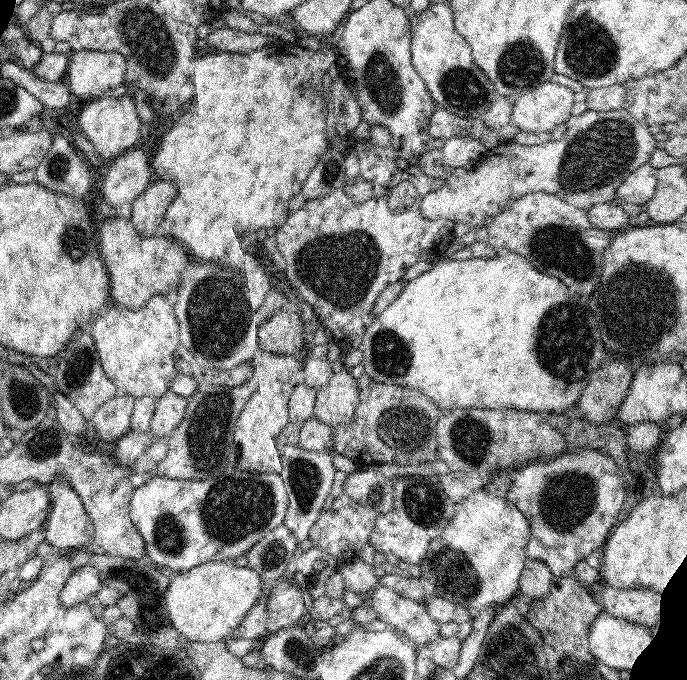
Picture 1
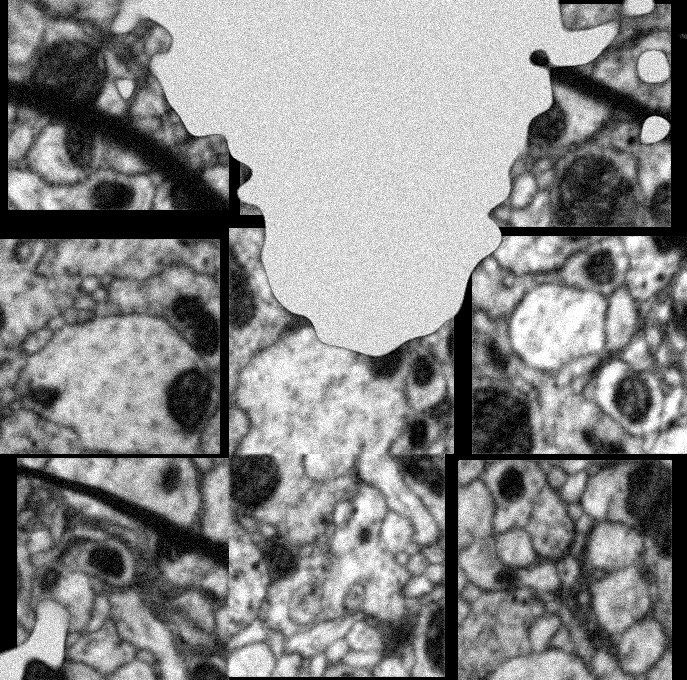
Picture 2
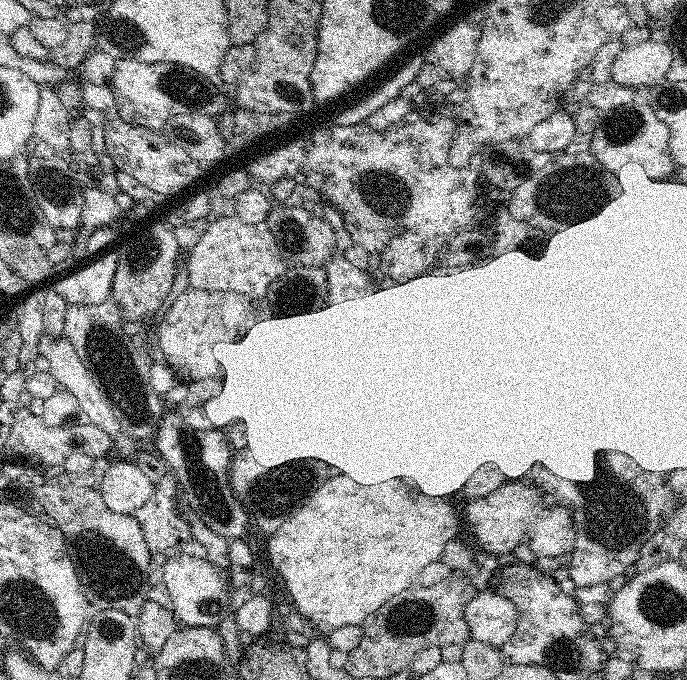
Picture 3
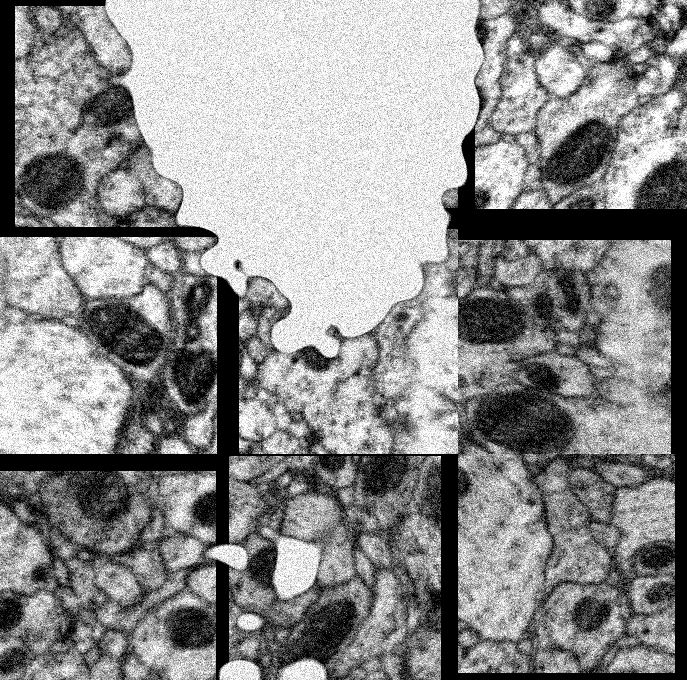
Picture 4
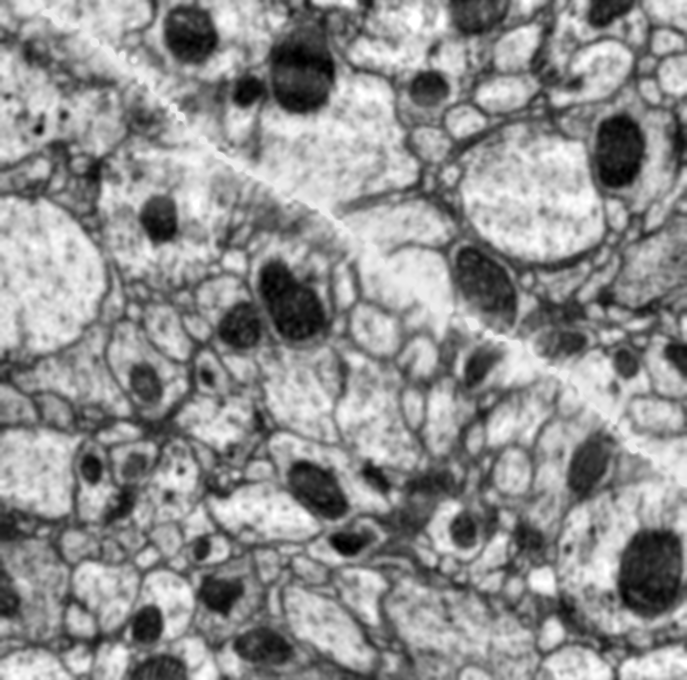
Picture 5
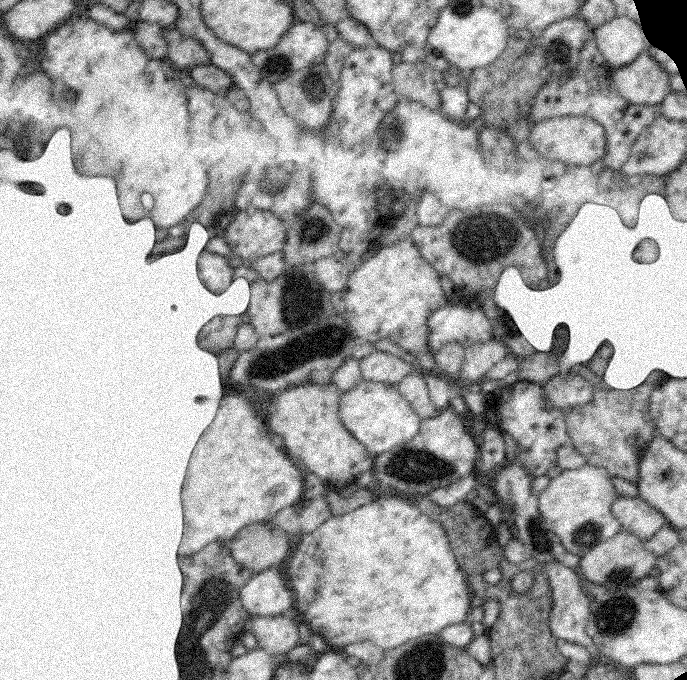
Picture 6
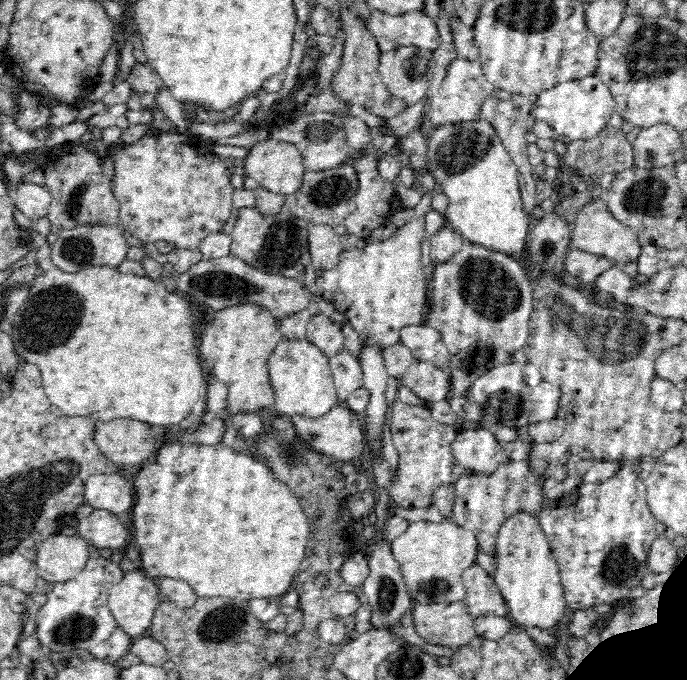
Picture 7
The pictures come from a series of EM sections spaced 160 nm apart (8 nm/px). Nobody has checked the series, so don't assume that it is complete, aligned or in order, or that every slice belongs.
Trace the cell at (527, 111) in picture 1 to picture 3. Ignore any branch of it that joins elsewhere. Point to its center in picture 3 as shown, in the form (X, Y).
(640, 63)

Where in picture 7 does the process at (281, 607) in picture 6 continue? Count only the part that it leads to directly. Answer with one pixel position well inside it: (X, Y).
(110, 493)

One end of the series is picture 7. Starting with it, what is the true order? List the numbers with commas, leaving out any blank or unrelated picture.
7, 6, 5, 4, 3, 2, 1

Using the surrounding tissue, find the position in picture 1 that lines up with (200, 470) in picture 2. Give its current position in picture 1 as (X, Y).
(117, 225)

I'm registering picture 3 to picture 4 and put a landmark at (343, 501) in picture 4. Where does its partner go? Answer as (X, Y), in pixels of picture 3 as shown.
(76, 227)

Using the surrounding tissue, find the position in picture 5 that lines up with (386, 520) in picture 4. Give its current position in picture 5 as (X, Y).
(282, 585)

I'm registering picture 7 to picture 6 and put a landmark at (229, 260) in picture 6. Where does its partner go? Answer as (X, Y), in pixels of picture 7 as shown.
(252, 183)

